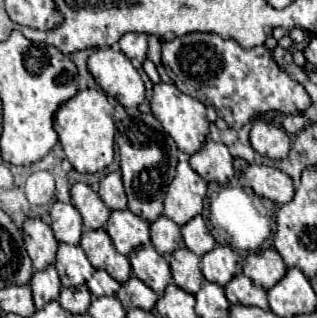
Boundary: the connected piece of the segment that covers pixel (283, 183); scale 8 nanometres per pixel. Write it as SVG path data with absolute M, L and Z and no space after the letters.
M249 164L245 170L245 182L253 188L255 194L269 198L273 202L285 204L293 198L293 182L279 168L265 164Z

